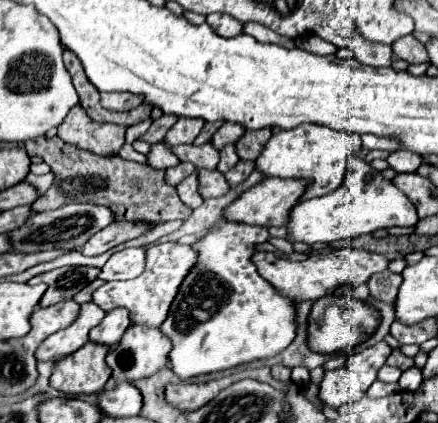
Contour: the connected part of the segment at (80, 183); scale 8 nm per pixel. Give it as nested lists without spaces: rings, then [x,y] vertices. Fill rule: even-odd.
[[[38,136],[26,142],[18,142],[30,156],[40,156],[56,174],[54,184],[46,190],[42,200],[36,200],[32,208],[36,212],[56,210],[70,202],[96,202],[112,208],[116,220],[148,220],[148,222],[168,222],[186,220],[192,210],[180,200],[178,190],[170,186],[164,178],[166,170],[156,170],[148,164],[138,164],[124,160],[120,156],[100,156],[76,146],[64,144],[58,136],[46,138]]]

